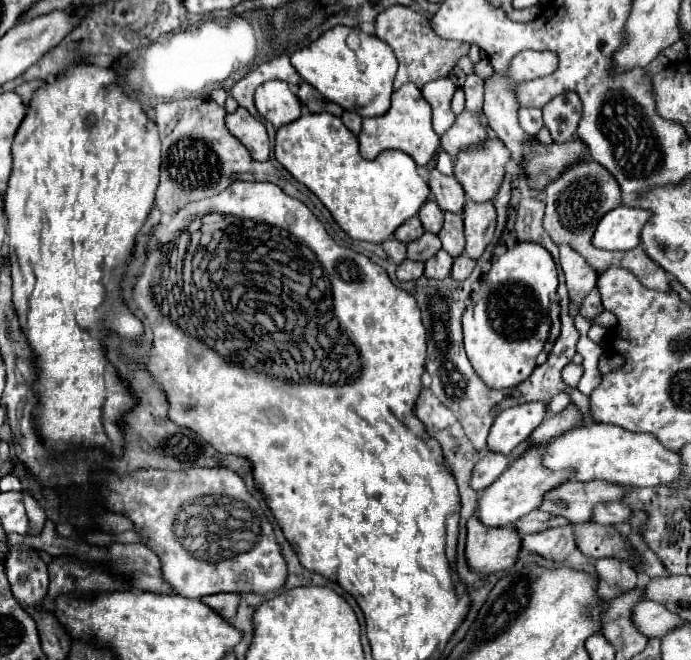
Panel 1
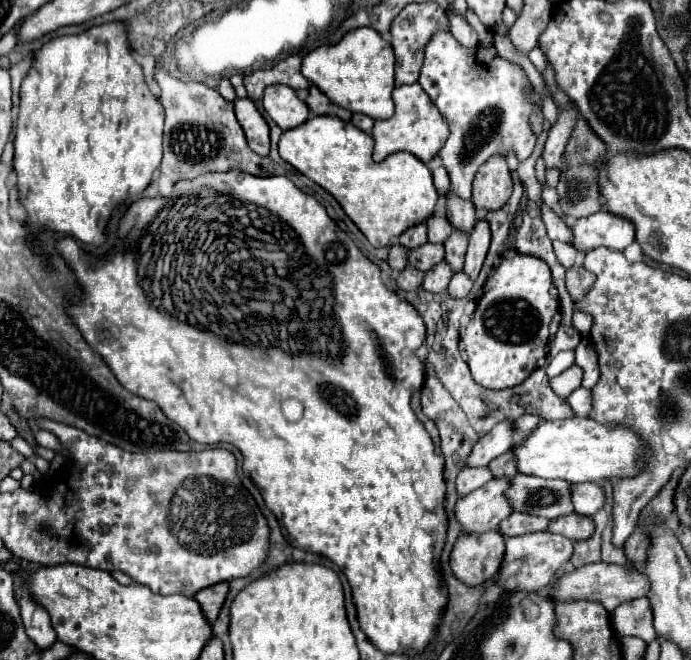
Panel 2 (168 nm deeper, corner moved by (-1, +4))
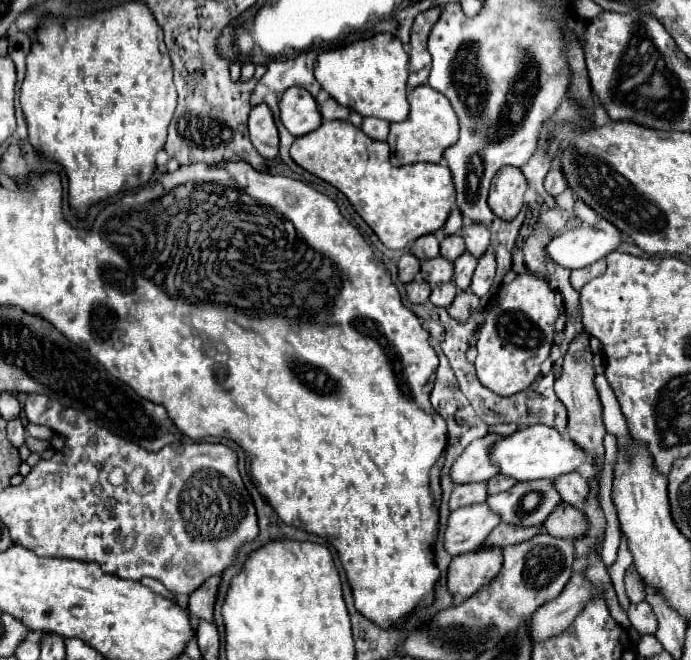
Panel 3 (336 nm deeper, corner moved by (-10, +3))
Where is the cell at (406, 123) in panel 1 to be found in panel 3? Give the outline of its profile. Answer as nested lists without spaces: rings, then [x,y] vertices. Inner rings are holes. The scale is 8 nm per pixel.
[[[420,85],[408,93],[410,103],[410,115],[402,123],[390,125],[390,135],[386,143],[390,145],[390,161],[396,167],[410,165],[410,163],[438,163],[442,159],[444,149],[448,149],[452,143],[456,143],[458,137],[458,119],[452,111],[452,105],[440,91]]]

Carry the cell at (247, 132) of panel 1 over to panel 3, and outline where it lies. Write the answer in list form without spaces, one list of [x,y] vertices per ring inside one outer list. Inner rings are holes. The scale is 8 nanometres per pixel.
[[[268,105],[252,107],[248,129],[250,129],[250,141],[256,147],[256,151],[266,159],[276,159],[278,157],[278,129]]]

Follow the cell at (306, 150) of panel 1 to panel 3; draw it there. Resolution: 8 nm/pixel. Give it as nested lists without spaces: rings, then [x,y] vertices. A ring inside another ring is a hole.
[[[324,121],[316,131],[298,137],[290,157],[302,169],[340,189],[388,249],[404,249],[418,237],[442,229],[456,203],[448,167],[434,163],[394,167],[388,157],[388,143],[372,141],[362,129],[344,121]]]

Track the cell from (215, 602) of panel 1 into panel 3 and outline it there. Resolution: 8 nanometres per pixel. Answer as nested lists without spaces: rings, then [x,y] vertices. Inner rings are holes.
[[[208,577],[196,593],[188,597],[188,611],[190,615],[196,615],[198,619],[208,619],[212,621],[212,611],[214,611],[214,599],[216,599],[216,589],[218,589],[220,577]]]

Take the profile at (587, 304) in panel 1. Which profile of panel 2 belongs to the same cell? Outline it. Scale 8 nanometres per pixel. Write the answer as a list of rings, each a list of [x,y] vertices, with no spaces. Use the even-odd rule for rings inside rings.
[[[575,264],[573,268],[567,270],[567,288],[575,304],[587,296],[593,284],[595,284],[595,274],[587,272],[581,264]]]

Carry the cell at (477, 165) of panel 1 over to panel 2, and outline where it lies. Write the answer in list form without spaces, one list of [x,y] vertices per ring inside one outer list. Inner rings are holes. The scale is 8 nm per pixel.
[[[493,154],[483,166],[479,166],[473,178],[473,204],[481,210],[499,210],[511,196],[513,182],[505,158]]]

